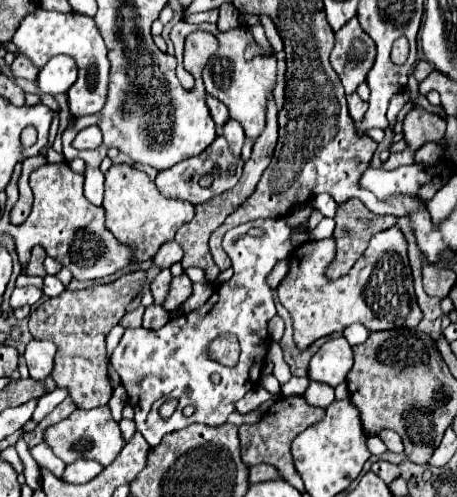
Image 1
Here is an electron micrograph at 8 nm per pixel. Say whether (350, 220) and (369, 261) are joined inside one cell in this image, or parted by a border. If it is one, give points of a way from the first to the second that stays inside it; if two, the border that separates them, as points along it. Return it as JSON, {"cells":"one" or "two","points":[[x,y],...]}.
{"cells":"two","points":[[335,280],[349,273],[357,259],[365,252],[368,242],[375,233],[380,233],[396,225]]}

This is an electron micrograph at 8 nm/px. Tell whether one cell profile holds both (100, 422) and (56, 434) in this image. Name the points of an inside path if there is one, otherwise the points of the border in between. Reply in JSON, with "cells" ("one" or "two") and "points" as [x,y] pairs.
{"cells":"one","points":[[75,423]]}

